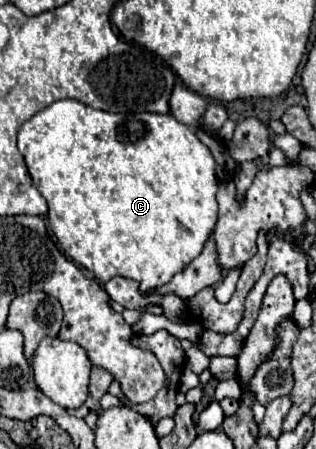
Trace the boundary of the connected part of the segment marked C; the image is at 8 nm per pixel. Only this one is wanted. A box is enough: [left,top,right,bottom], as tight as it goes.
[17,99,217,291]

